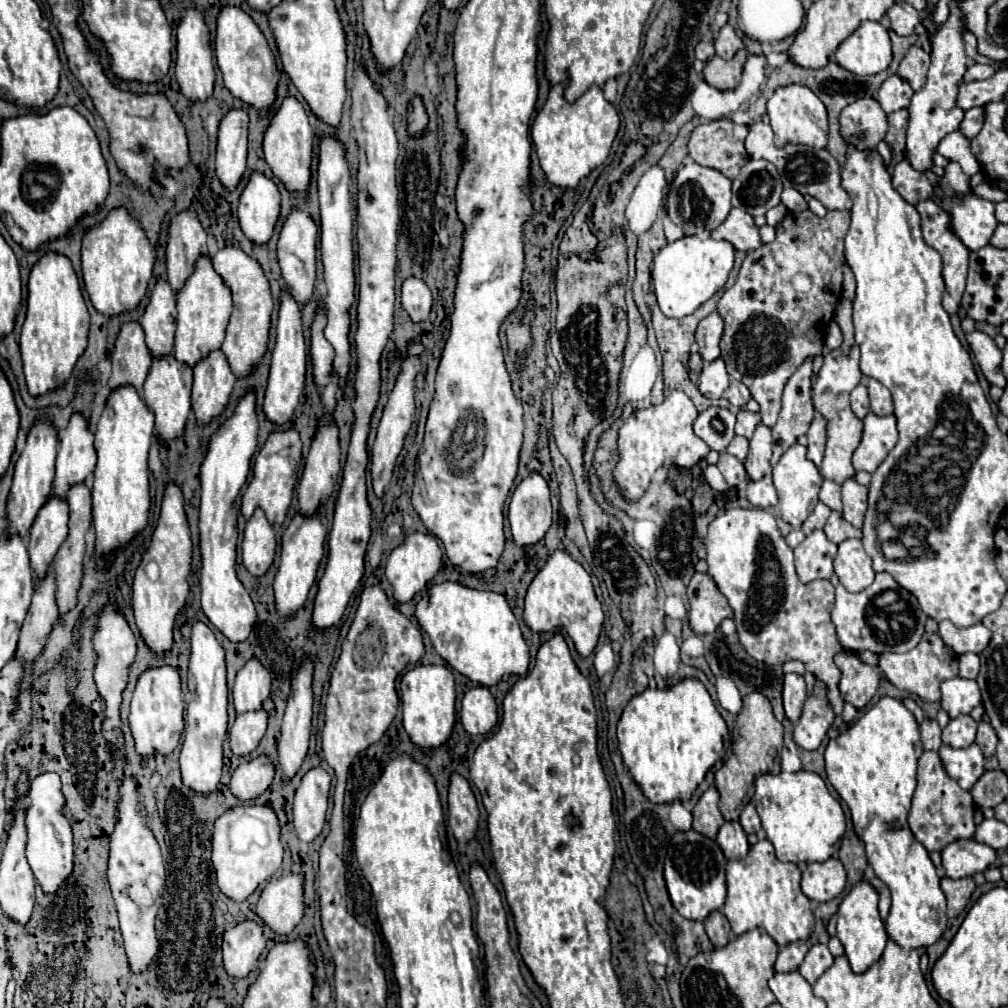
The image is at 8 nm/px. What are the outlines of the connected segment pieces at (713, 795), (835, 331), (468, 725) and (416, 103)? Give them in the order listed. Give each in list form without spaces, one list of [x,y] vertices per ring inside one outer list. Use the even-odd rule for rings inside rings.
[[[709,787],[693,807],[693,829],[707,835],[709,839],[717,837],[717,829],[725,821],[717,803],[719,803],[719,793],[715,787]]]
[[[831,321],[829,327],[827,327],[825,345],[827,345],[829,349],[837,349],[837,347],[841,345],[841,341],[843,341],[843,337],[841,337],[841,329],[839,329],[839,325],[837,325],[835,321]]]
[[[473,687],[463,695],[461,723],[471,735],[485,735],[497,725],[497,705],[487,687]]]
[[[421,97],[411,99],[411,121],[407,125],[409,135],[413,135],[413,137],[423,135],[425,129],[427,129],[427,123],[429,123],[429,117],[427,117],[427,111],[425,111]]]

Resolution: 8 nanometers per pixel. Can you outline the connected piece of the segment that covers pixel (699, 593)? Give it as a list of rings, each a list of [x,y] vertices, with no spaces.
[[[695,573],[687,587],[691,611],[689,623],[691,629],[699,635],[713,633],[725,617],[733,615],[731,605],[717,589],[715,581],[707,573]]]

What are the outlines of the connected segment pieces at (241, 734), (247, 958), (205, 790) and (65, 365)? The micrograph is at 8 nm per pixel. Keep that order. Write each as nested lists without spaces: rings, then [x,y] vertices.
[[[257,709],[257,711],[247,711],[237,715],[231,731],[229,731],[229,743],[233,753],[237,755],[247,755],[257,749],[261,737],[265,735],[267,727],[267,711]]]
[[[245,919],[243,923],[227,929],[223,933],[223,963],[225,971],[231,977],[245,977],[259,961],[261,951],[265,949],[263,929],[255,923]]]
[[[195,621],[191,629],[191,659],[189,659],[189,691],[193,695],[185,713],[185,731],[183,731],[183,747],[179,755],[183,783],[201,795],[209,795],[219,779],[223,767],[223,739],[227,735],[227,665],[225,665],[225,649],[217,641],[213,629]]]
[[[47,251],[31,269],[27,281],[27,315],[21,331],[21,357],[31,395],[41,395],[63,385],[87,347],[89,313],[77,275],[65,255]]]

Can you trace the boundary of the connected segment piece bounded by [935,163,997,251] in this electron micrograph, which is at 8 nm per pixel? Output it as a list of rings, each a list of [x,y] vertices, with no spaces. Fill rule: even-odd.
[[[949,163],[945,167],[945,177],[941,179],[941,183],[943,183],[943,187],[939,191],[935,191],[935,195],[939,195],[943,199],[939,205],[945,211],[951,211],[951,225],[953,225],[955,233],[959,235],[959,239],[967,245],[969,251],[977,251],[977,249],[985,247],[997,227],[993,203],[971,193],[973,189],[969,185],[969,177],[961,171],[961,167],[957,163]]]

